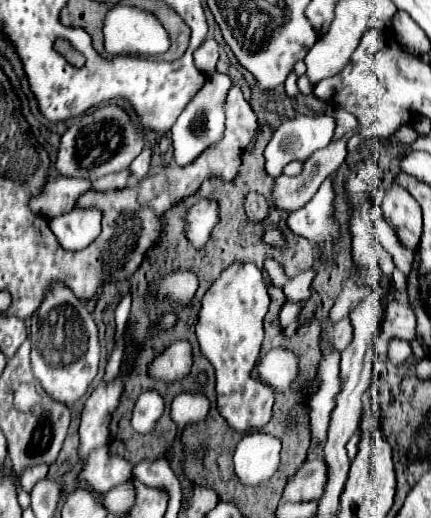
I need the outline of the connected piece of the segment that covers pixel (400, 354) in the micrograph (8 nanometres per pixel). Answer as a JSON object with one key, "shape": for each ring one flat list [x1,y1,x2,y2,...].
{"shape":[[391,338,391,340,389,340,387,360,389,360,393,366,399,366,399,364,403,364,403,362,405,362,409,356,411,356,409,342,405,342,405,340,399,340,399,338]]}

